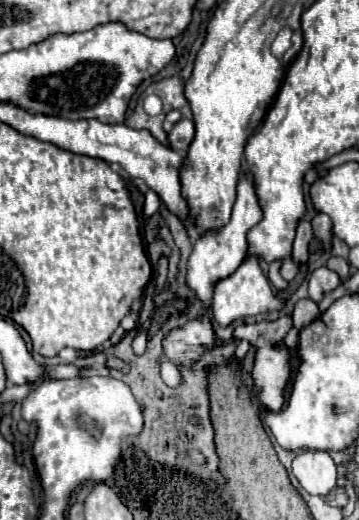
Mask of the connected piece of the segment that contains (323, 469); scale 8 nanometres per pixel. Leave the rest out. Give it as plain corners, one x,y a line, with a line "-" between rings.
305,450
293,460
293,474
313,496
325,496
337,486
337,470
329,452

